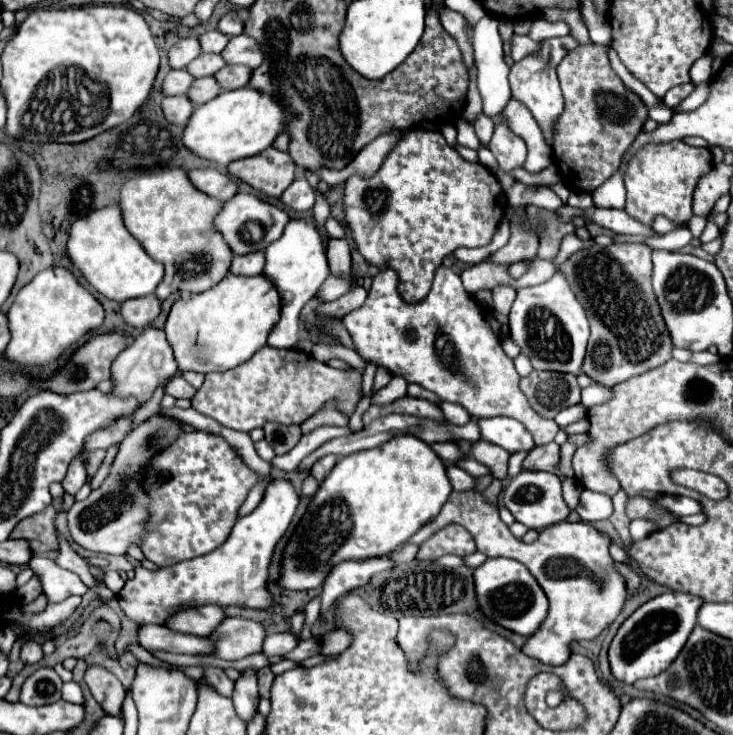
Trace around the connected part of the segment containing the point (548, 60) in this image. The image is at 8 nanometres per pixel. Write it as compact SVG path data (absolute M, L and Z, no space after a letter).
M566 35L564 39L544 39L540 41L540 49L532 55L526 55L522 61L514 63L510 69L510 87L512 87L512 97L522 101L532 115L536 117L536 121L540 123L544 137L548 139L548 143L552 141L552 127L564 107L562 103L562 91L558 85L558 77L556 77L556 67L558 63L564 59L564 55L572 49L578 47L578 41L570 35Z

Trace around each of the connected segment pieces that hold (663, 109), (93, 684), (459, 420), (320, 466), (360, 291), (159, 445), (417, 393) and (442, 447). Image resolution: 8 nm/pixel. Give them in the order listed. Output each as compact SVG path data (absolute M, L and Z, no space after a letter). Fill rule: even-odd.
M660 99L658 105L648 109L648 117L654 119L656 123L666 123L668 119L672 119L672 109L666 103L662 103L662 99Z
M90 665L86 669L84 681L94 699L104 707L108 715L122 715L122 701L126 691L114 673L110 673L102 665Z
M442 401L438 407L442 409L442 413L444 413L446 421L448 421L448 423L452 423L452 425L466 425L466 423L470 421L468 411L466 411L462 405L458 405L458 403Z
M326 455L322 459L318 459L312 467L312 475L316 477L318 483L322 483L326 479L326 475L332 471L332 467L336 465L336 455Z
M356 287L354 291L350 291L350 295L342 295L342 297L336 299L336 301L322 303L322 305L316 309L316 313L328 313L328 315L336 315L336 317L342 319L346 313L358 309L358 307L364 303L366 295L368 295L368 291L366 291L364 287Z
M154 413L124 437L124 441L118 445L118 453L104 483L94 489L84 501L76 501L68 511L68 527L76 543L96 553L116 555L128 553L130 545L142 547L150 517L150 495L144 489L146 469L152 465L156 455L160 455L184 433L182 427L182 421Z
M408 385L408 395L418 397L418 399L426 399L426 401L432 401L432 403L440 403L438 395L432 395L432 391L426 391L420 385Z
M442 441L442 443L432 443L432 451L448 465L452 465L454 461L458 461L462 455L460 455L460 449L456 447L456 443L450 443L450 441Z

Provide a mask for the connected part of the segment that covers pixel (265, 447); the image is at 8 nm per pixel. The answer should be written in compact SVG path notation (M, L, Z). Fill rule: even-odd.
M262 439L262 441L258 441L258 443L254 443L254 447L256 447L256 453L264 459L264 461L272 461L274 457L276 457L276 453L274 453L274 449L272 449L272 445L266 441L266 439Z

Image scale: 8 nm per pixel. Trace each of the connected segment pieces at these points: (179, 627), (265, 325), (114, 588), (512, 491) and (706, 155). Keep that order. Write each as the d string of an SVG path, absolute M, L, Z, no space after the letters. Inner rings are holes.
M204 605L196 609L186 609L170 615L164 623L164 627L170 627L172 631L184 633L184 635L198 635L206 637L208 631L212 631L220 619L224 619L224 613L216 605Z
M228 273L212 289L178 299L166 321L166 335L174 349L180 371L228 371L246 363L258 349L266 345L268 331L280 319L280 295L268 279L240 277Z
M117 571L106 572L104 575L104 583L114 594L118 594L125 585L124 580Z
M522 471L518 473L508 489L502 493L502 501L506 509L516 517L516 521L524 523L528 529L544 529L548 525L560 523L568 517L570 509L562 499L562 481L554 473L546 471Z
M682 141L660 143L660 145L646 145L642 147L628 163L628 171L624 175L626 183L626 211L628 215L636 217L642 223L652 223L654 215L664 215L674 223L686 223L692 217L692 191L698 179L712 169L712 151L708 147L690 147ZM634 163L634 165L630 165ZM678 175L678 177L676 177ZM664 187L664 189L662 189ZM640 209L650 209L644 213L650 219L642 219L636 215Z

